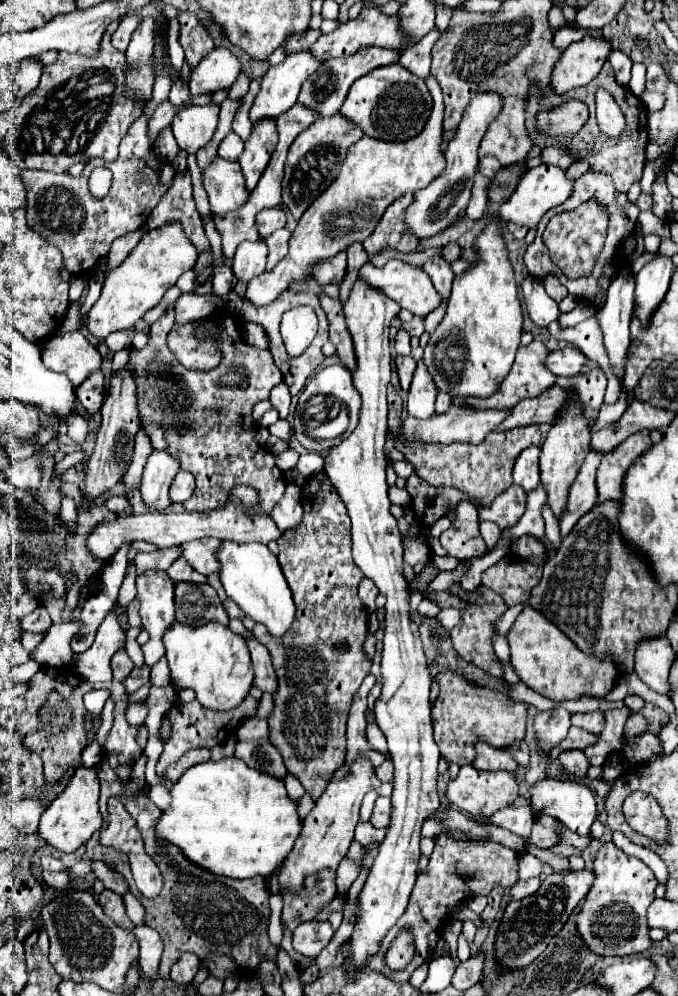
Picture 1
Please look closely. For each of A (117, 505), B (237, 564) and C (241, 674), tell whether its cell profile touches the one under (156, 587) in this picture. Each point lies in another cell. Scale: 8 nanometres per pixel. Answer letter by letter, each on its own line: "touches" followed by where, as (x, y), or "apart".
A: apart
B: apart
C: touches (162, 636)

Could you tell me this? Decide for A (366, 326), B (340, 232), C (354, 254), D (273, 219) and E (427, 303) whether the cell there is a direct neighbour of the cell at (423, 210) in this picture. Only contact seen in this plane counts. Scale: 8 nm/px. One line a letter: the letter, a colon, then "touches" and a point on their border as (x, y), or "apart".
A: apart
B: touches (436, 176)
C: apart
D: apart
E: apart

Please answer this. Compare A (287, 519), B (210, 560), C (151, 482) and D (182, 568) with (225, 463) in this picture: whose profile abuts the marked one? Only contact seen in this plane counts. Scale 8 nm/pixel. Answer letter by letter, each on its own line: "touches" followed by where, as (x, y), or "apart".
A: touches (280, 499)
B: apart
C: touches (172, 453)
D: apart

